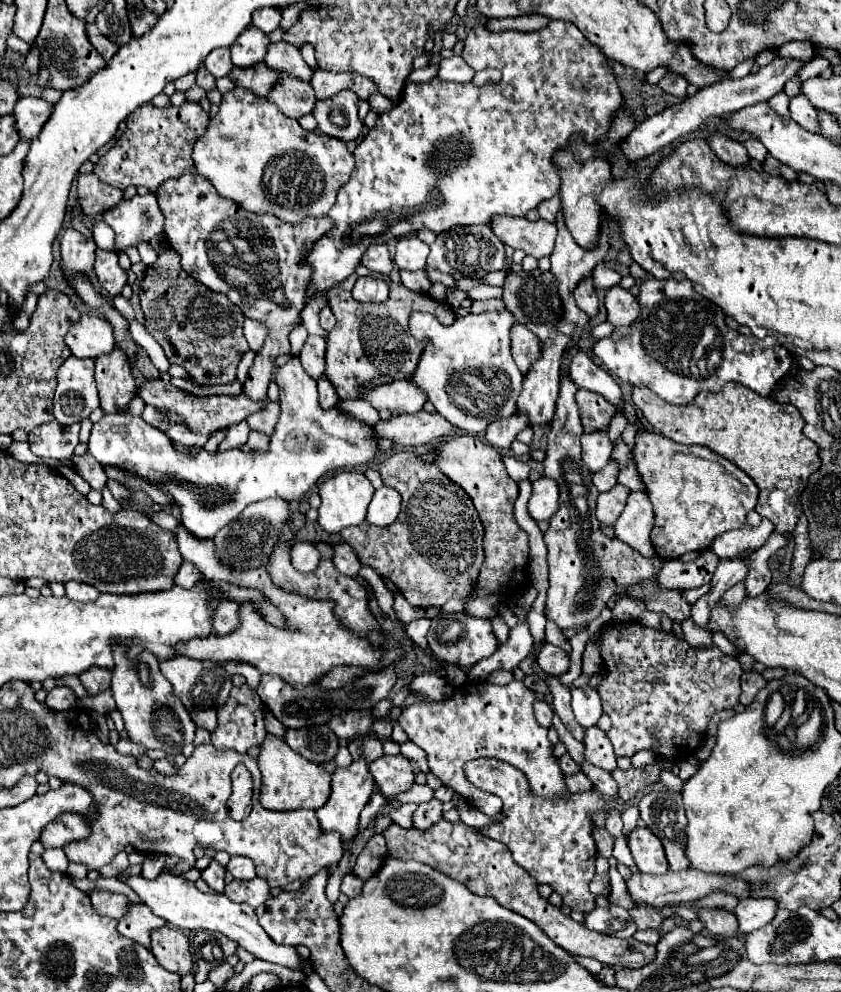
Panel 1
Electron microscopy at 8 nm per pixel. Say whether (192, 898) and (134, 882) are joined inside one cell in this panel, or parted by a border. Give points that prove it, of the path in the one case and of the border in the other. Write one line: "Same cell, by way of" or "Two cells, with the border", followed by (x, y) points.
Same cell, by way of (163, 895)

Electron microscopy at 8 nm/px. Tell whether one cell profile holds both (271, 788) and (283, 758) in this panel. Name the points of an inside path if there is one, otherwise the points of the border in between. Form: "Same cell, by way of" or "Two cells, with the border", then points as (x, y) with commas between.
Same cell, by way of (275, 767)

